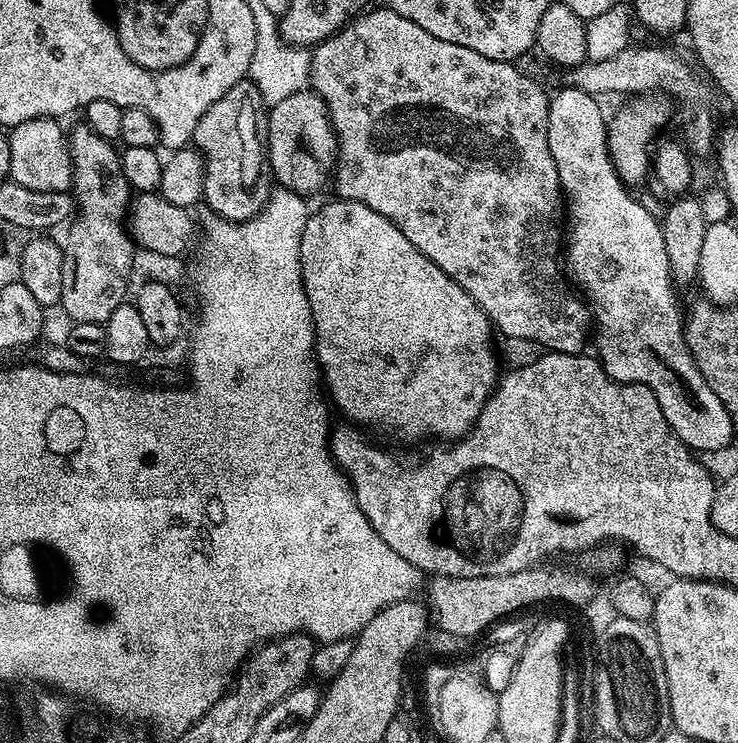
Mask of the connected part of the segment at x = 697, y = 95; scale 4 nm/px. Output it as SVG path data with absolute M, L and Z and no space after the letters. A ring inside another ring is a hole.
M629 46L621 50L614 58L606 58L605 60L597 60L595 62L585 62L575 65L571 69L572 72L568 76L567 83L571 87L578 90L586 90L586 94L597 98L604 98L607 92L632 92L628 94L652 94L655 88L660 92L669 92L672 96L688 96L688 121L684 124L684 137L682 143L693 157L699 156L711 157L714 152L714 145L718 140L718 127L716 128L716 120L712 117L710 109L704 105L704 84L698 77L692 76L692 72L688 69L688 64L680 56L675 56L668 48L635 48Z

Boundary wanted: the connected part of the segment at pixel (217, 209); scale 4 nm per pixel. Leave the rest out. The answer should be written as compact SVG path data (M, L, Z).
M249 78L237 82L202 114L198 126L194 130L191 143L203 157L204 190L203 203L208 203L208 212L222 217L224 220L251 220L262 207L262 200L256 197L256 187L260 184L260 171L266 168L266 144L262 139L262 125L266 120L266 105L259 93L258 86Z

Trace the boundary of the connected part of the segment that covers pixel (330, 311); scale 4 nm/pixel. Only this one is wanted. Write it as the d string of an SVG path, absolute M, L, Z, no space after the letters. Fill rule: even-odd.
M333 199L333 204L320 208L311 213L306 222L306 230L302 230L302 246L300 247L300 265L306 298L310 302L312 325L316 327L316 346L314 355L319 371L322 373L322 384L327 395L332 395L331 403L345 416L345 421L359 426L361 429L377 428L388 436L401 436L404 440L420 440L423 436L437 436L440 442L456 442L468 435L472 425L484 409L484 403L492 395L498 383L496 372L496 356L492 353L492 332L494 325L484 311L458 286L458 282L451 280L441 268L426 254L418 251L412 243L382 214L370 210L370 206L362 206L362 202L353 200Z

